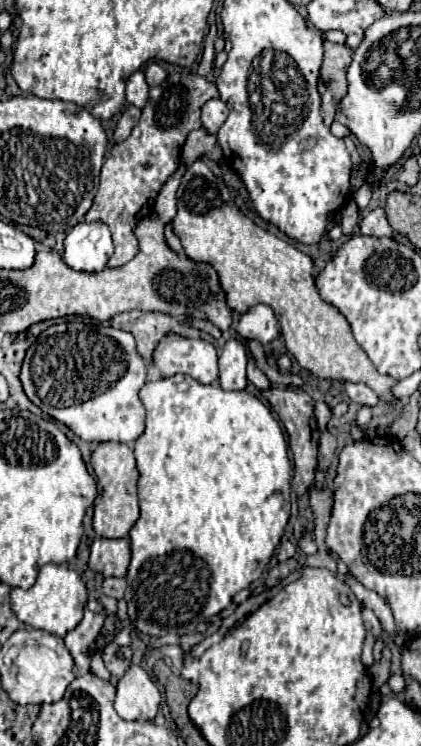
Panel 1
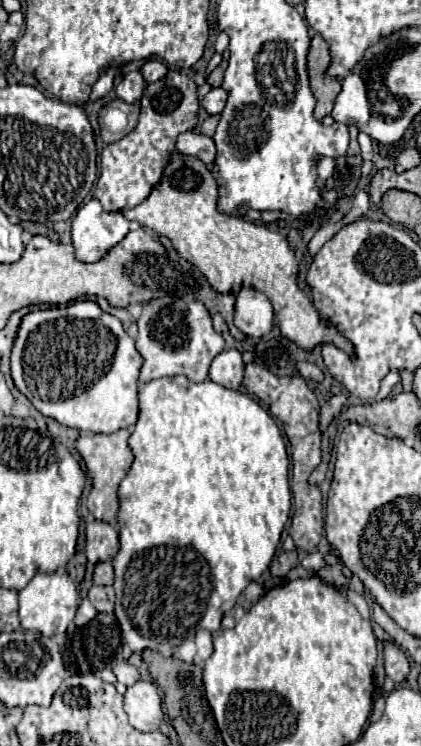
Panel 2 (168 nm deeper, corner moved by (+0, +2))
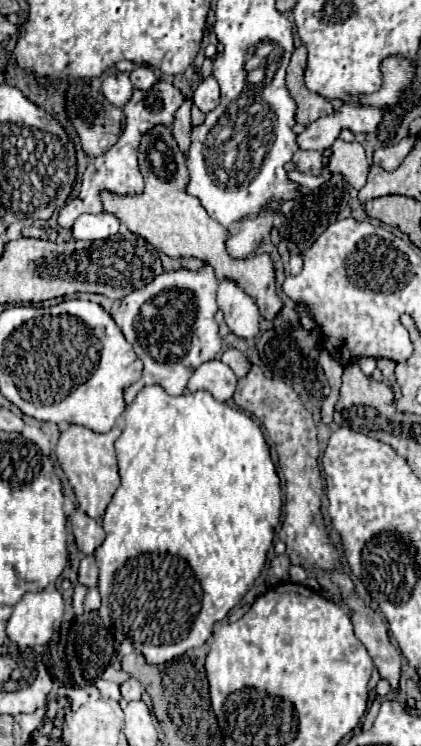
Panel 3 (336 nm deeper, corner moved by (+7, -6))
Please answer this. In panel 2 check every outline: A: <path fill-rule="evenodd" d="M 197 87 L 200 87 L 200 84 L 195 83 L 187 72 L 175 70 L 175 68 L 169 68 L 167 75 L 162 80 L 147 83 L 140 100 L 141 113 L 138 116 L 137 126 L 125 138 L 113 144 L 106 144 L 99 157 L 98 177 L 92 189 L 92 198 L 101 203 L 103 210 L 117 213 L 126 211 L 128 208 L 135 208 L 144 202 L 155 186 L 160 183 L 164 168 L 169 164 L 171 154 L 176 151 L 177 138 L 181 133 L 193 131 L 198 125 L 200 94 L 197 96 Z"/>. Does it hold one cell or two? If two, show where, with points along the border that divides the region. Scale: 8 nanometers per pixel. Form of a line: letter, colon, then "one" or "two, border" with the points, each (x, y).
A: one

